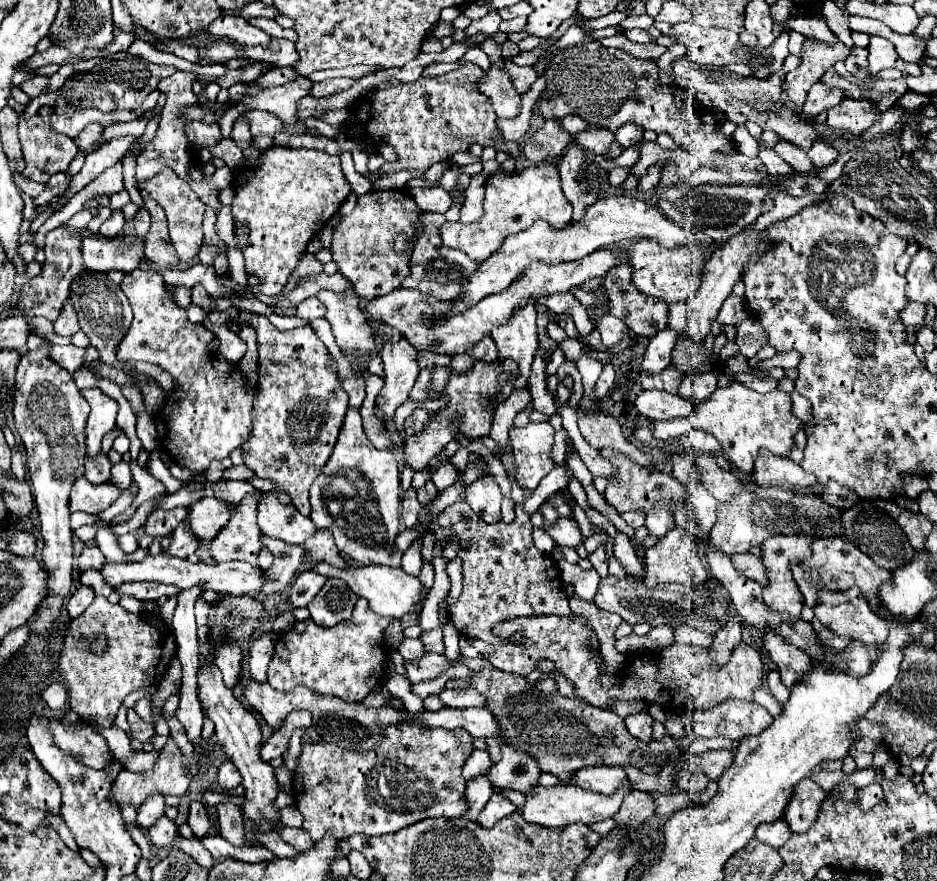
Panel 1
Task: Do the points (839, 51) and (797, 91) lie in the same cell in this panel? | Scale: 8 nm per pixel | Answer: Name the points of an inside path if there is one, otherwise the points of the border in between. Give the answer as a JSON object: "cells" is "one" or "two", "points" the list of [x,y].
{"cells":"one","points":[[805,69]]}

